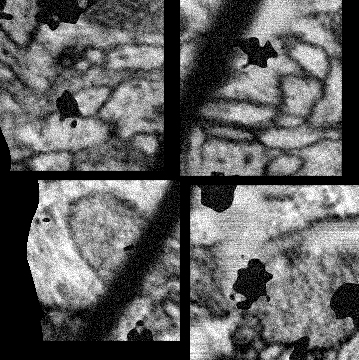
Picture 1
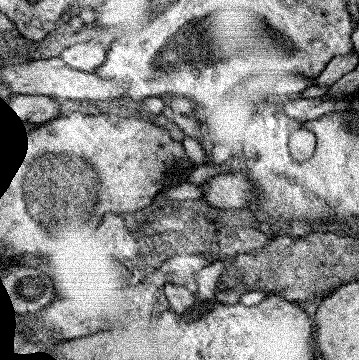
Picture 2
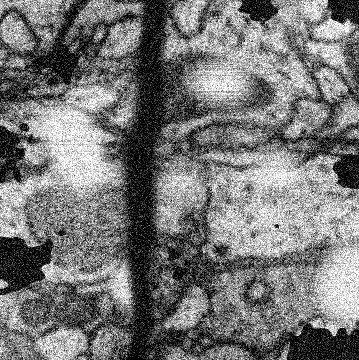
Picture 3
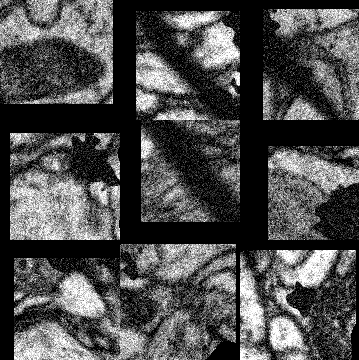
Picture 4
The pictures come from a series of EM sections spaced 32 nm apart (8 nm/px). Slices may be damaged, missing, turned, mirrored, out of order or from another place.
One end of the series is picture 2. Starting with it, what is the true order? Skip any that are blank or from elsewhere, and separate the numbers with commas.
2, 1, 3, 4

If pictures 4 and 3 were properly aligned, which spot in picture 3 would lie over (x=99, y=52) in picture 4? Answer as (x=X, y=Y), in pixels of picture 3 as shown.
(x=262, y=69)

